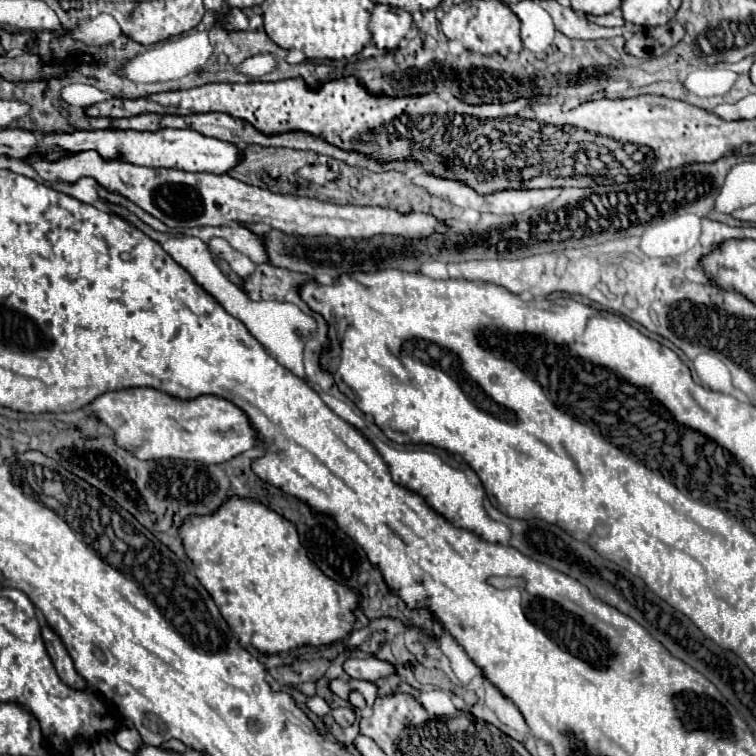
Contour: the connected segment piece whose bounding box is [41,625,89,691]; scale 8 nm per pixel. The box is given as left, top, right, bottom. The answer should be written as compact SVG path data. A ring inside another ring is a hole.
M47 625L43 627L43 633L41 635L43 635L45 647L49 651L49 657L51 657L53 665L55 665L57 675L61 677L61 681L65 685L71 685L71 689L79 689L79 691L87 689L89 687L87 681L83 681L83 677L79 677L79 673L77 673L77 669L73 665L73 659L69 657L69 653L67 653L65 645L61 643L59 635L53 629L49 629Z

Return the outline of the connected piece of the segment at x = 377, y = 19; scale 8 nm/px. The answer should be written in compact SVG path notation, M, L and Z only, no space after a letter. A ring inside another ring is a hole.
M375 5L369 31L379 49L397 49L399 43L407 37L411 23L411 13L389 5Z

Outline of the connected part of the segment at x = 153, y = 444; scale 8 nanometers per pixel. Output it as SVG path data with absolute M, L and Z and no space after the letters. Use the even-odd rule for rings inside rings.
M145 387L99 395L91 403L95 415L113 431L113 439L139 459L191 459L205 465L223 463L253 449L259 439L249 417L235 403L217 395L177 399L169 393Z

